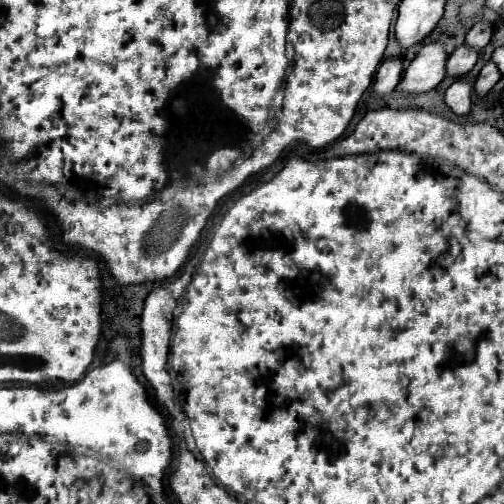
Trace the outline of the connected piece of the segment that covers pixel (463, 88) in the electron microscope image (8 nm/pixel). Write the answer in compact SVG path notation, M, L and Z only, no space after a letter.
M464 77L456 79L448 89L446 89L446 105L456 113L456 115L466 115L470 111L470 97L472 97L472 83Z

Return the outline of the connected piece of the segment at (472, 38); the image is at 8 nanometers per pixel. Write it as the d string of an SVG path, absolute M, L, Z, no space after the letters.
M478 21L466 35L466 45L474 47L476 51L480 51L482 47L486 47L490 43L492 37L492 23L488 21Z

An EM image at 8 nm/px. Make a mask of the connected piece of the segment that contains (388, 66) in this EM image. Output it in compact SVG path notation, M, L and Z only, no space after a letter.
M384 59L376 77L374 77L374 93L388 95L400 81L402 75L402 61L396 59Z

